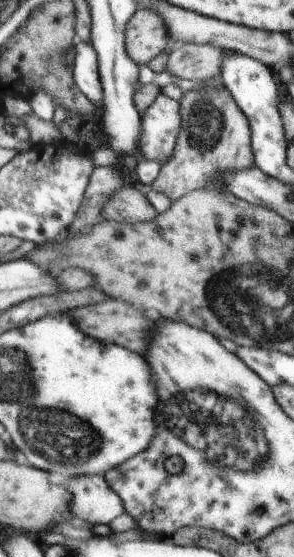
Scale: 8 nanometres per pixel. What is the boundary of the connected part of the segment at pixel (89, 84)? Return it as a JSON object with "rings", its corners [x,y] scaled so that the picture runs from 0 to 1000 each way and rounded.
{"rings":[[[259,75],[262,102],[248,115],[259,151],[330,189],[350,187],[350,154],[337,131],[337,101],[313,77]]]}

